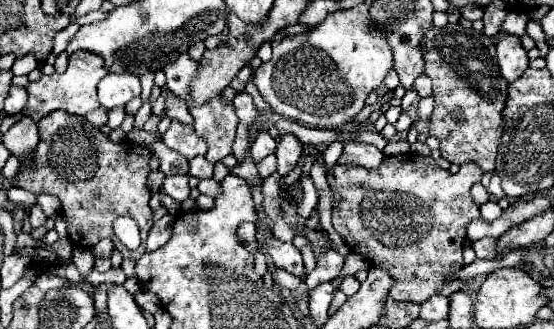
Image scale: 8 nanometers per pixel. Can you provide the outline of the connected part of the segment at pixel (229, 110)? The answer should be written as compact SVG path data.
M223 95L213 97L213 101L207 101L205 105L193 105L193 101L189 101L189 113L195 119L193 127L197 135L201 135L209 145L209 151L205 153L207 161L217 163L227 157L237 129L233 103L225 101Z

